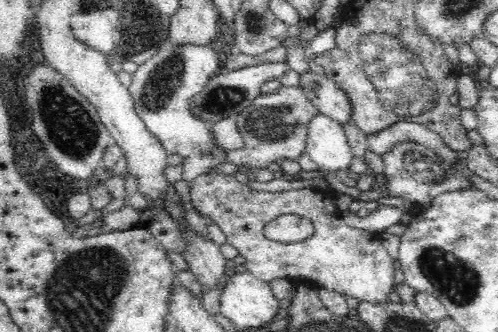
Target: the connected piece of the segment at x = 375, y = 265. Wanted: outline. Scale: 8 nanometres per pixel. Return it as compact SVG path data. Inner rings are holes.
M229 169L228 172L221 171L198 177L190 186L190 196L195 209L222 229L226 243L235 247L241 257L245 257L247 271L261 281L271 282L281 277L295 282L309 280L321 288L339 292L345 297L356 297L364 303L383 304L389 300L389 293L395 287L393 274L396 268L381 242L381 235L347 225L343 221L342 212L335 206L334 193L316 191L312 188L296 188L279 192L255 190L252 189L252 184L238 181L235 178L235 171ZM280 215L299 215L309 219L314 227L313 235L292 244L279 243L267 238L264 234L265 225Z

